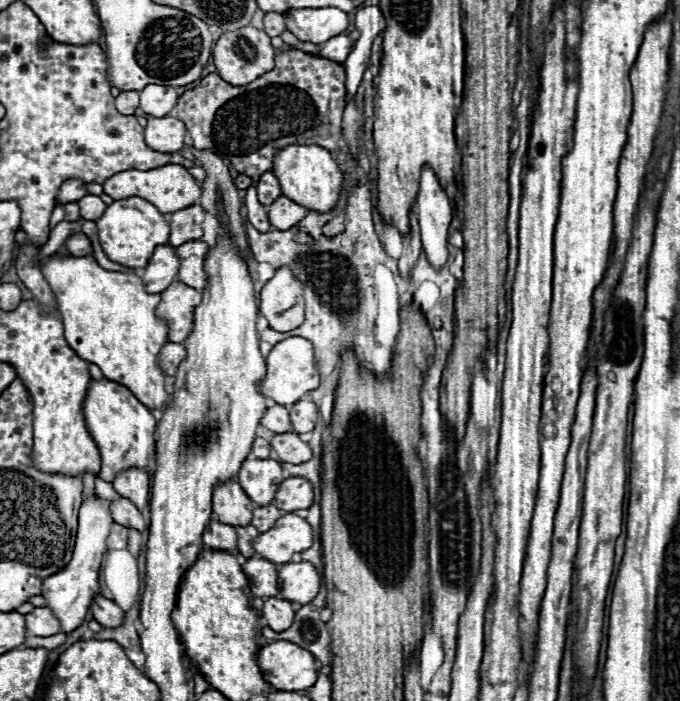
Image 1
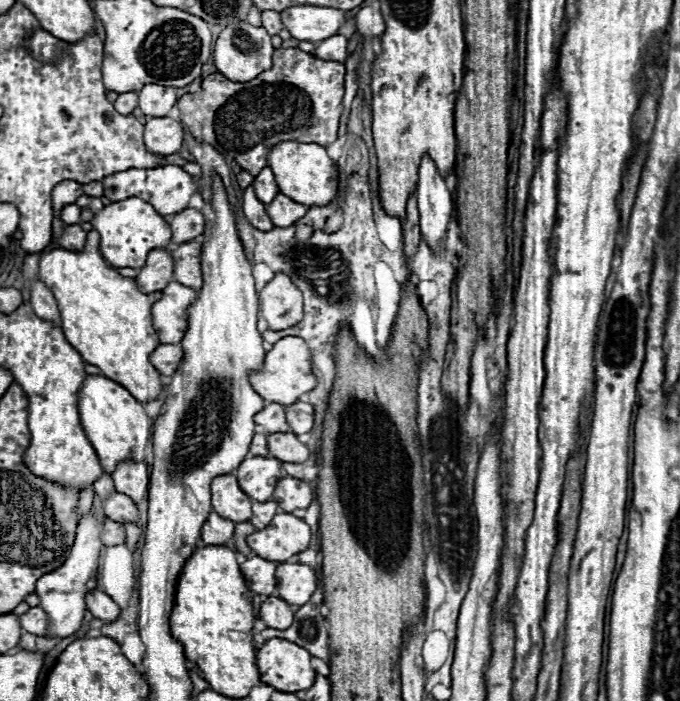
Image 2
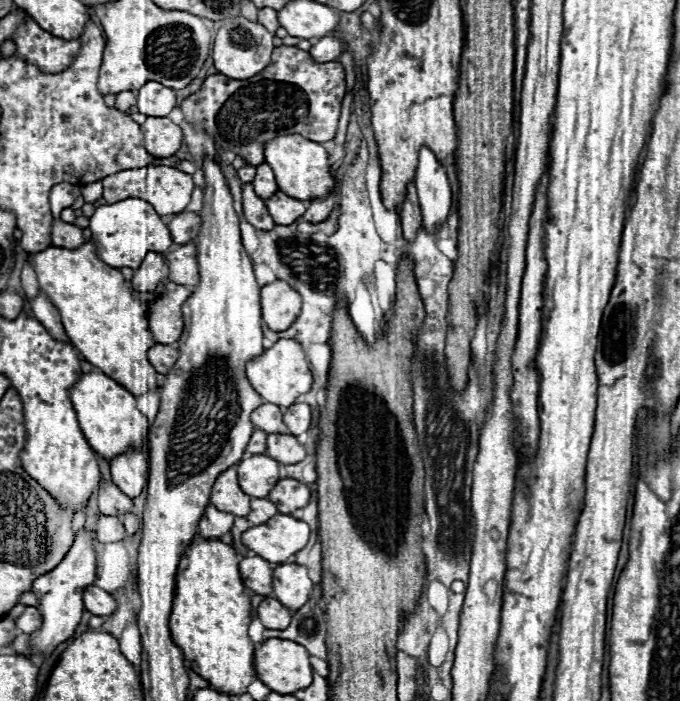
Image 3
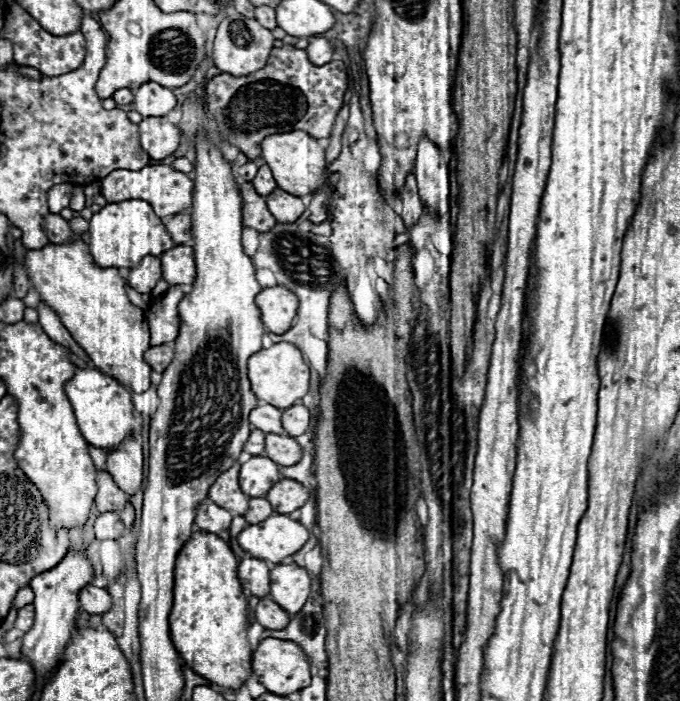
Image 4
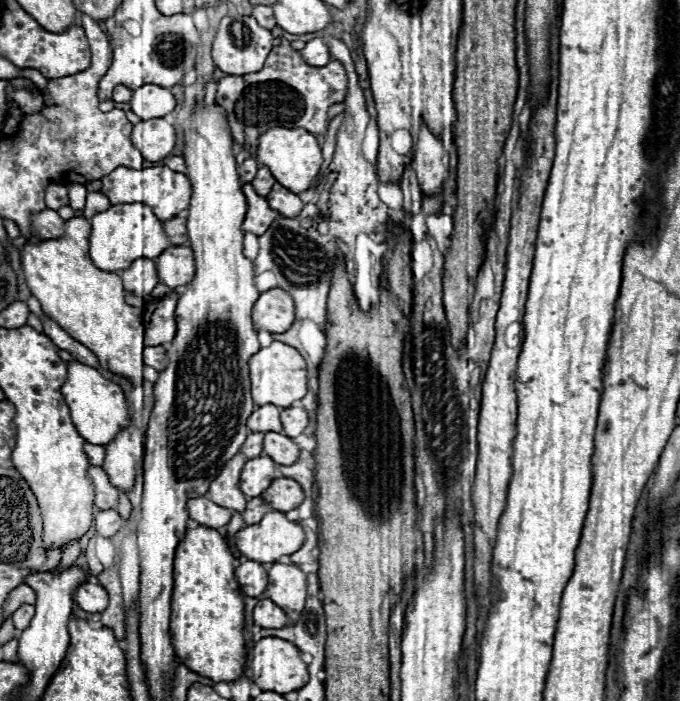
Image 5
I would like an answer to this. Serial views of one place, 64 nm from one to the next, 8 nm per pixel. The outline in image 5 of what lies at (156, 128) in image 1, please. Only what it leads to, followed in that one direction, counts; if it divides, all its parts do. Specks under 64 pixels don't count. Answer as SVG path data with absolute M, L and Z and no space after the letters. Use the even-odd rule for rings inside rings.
M164 118L142 120L134 124L132 144L142 152L146 162L158 162L172 152L176 144L176 132Z

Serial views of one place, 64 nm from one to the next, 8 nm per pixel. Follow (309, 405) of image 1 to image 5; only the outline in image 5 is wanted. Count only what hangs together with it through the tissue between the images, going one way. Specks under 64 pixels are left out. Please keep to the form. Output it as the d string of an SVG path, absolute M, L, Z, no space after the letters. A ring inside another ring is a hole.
M292 406L292 408L284 408L280 412L280 420L284 426L284 434L290 438L296 438L302 434L302 430L308 426L308 414L302 406Z

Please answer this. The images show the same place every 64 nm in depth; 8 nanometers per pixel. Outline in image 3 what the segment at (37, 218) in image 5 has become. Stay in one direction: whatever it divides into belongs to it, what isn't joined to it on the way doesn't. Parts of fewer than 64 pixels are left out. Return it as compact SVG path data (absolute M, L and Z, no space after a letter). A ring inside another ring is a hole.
M52 220L50 238L52 238L52 246L62 246L62 248L78 248L80 244L84 244L82 230L62 220Z

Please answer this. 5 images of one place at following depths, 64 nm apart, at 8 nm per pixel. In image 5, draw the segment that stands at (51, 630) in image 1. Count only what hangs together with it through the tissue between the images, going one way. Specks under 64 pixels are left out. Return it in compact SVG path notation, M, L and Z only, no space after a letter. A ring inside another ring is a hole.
M22 604L22 606L12 614L12 622L14 622L14 626L16 626L18 630L24 630L24 628L30 624L32 616L34 616L34 606L32 606L32 604Z

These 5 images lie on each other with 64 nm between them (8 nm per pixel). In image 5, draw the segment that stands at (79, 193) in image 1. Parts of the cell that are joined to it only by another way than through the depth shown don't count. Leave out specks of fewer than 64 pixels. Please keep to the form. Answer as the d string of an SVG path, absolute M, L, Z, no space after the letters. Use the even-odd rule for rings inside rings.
M50 184L46 188L46 206L50 210L58 210L60 206L66 206L68 204L68 188L66 186L60 186L60 184Z

